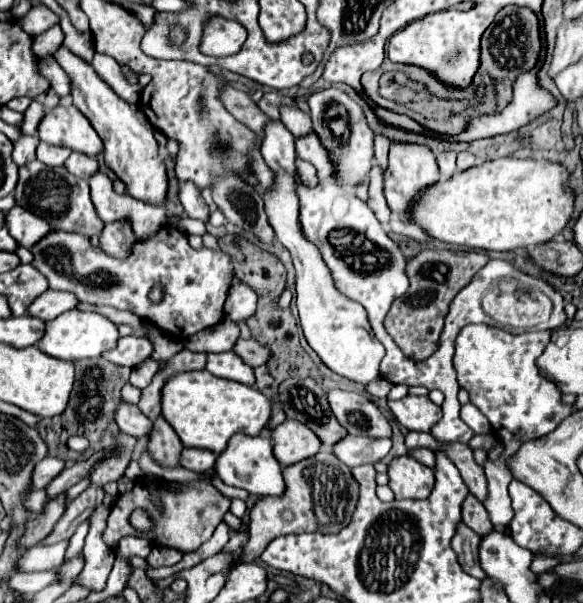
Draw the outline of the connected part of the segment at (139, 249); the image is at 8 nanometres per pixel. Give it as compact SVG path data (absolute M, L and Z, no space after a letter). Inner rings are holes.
M173 224L163 226L145 242L137 242L125 260L109 258L99 248L93 248L87 236L75 232L49 232L49 236L43 236L31 248L31 254L31 264L49 280L49 288L73 292L79 302L129 310L179 340L187 340L195 332L223 320L223 302L231 286L229 256L209 248L193 250L187 242L187 234ZM157 282L165 286L165 298L153 304L147 294Z

